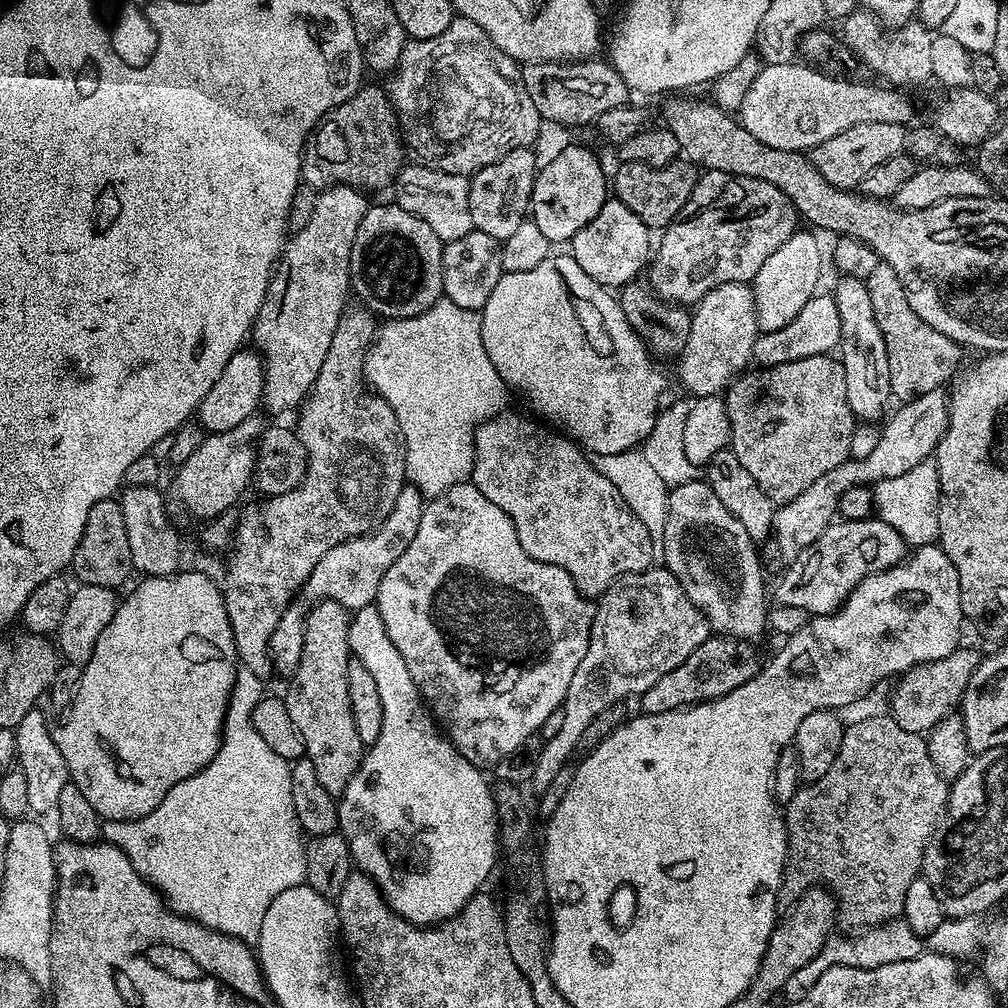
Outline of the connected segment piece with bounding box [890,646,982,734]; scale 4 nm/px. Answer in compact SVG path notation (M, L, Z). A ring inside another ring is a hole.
M957 647L946 658L938 658L929 664L919 664L916 668L903 673L895 681L896 689L892 692L892 709L890 715L903 730L910 730L921 734L931 732L932 727L940 719L955 713L959 709L960 701L964 699L964 691L974 674L978 670L982 656L972 648Z

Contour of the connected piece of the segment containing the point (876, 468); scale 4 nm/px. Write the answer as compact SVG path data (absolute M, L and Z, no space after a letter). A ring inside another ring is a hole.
M937 390L901 403L900 409L888 421L886 421L887 419L883 421L883 424L885 423L884 429L882 427L879 429L874 450L870 450L870 454L866 454L866 458L858 458L857 460L849 458L844 463L834 466L834 470L822 474L822 478L818 478L818 482L810 482L810 486L806 486L802 490L802 494L798 494L798 498L787 500L786 503L775 509L770 540L771 543L776 543L776 548L785 556L785 561L792 561L803 548L814 543L834 523L840 510L839 500L850 487L863 484L875 486L883 482L884 479L896 478L910 470L911 467L918 466L919 463L929 459L935 453L942 434L948 429L949 401L946 399L945 393L944 396L942 393L943 391Z

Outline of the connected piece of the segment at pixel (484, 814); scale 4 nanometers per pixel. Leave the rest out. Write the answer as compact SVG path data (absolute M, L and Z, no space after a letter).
M375 604L355 609L351 613L351 617L348 645L353 657L360 660L366 666L366 670L370 670L370 676L374 678L374 684L378 686L378 698L382 702L382 730L376 741L367 745L364 761L358 766L356 773L348 779L344 793L338 798L338 818L340 819L338 831L341 836L346 838L346 842L350 846L353 865L376 882L380 893L384 895L384 901L403 920L421 926L435 926L458 915L466 906L466 902L470 902L470 898L485 887L484 883L487 882L488 875L496 868L496 860L498 864L498 857L501 855L500 823L496 813L494 788L491 783L488 785L487 778L480 773L483 771L477 765L471 764L438 727L431 711L424 703L424 698L421 696L414 678L410 678L410 670L406 670L406 661L402 659L402 654L398 654L398 646L394 646L394 642L390 642L390 634L386 634L386 622L382 622L382 614L377 610Z

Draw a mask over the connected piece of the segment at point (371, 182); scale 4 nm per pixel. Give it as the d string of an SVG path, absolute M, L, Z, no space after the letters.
M362 86L346 102L337 108L331 108L320 123L316 125L308 143L304 145L304 156L300 160L300 175L303 183L314 189L332 188L336 184L349 184L352 188L369 190L368 188L384 188L395 181L400 169L405 167L406 149L400 135L400 121L392 109L387 91L383 87L368 88Z

